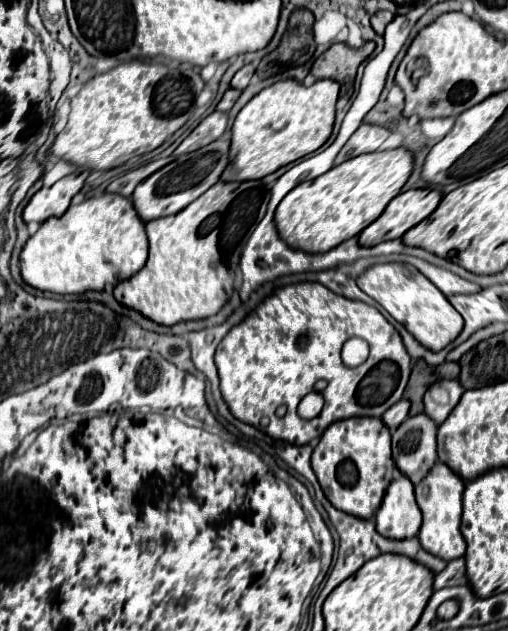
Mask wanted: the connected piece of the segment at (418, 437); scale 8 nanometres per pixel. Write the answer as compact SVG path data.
M425 414L407 418L393 432L393 460L403 476L419 484L437 462L437 424Z

